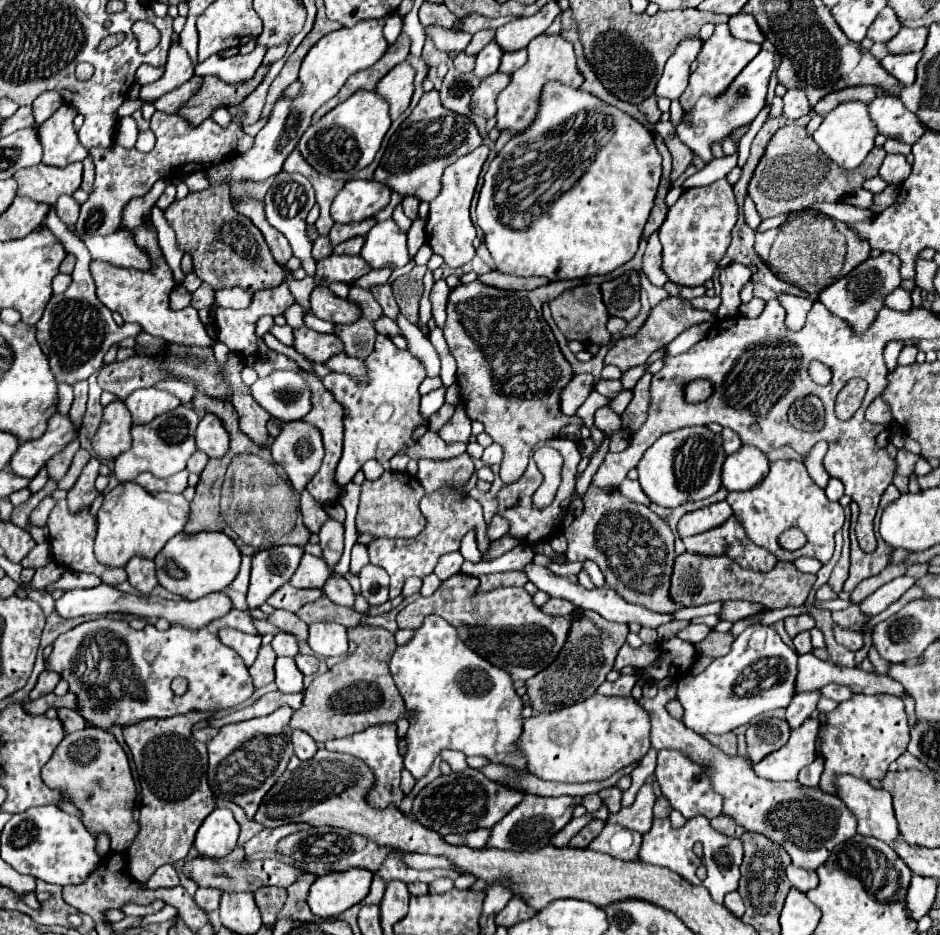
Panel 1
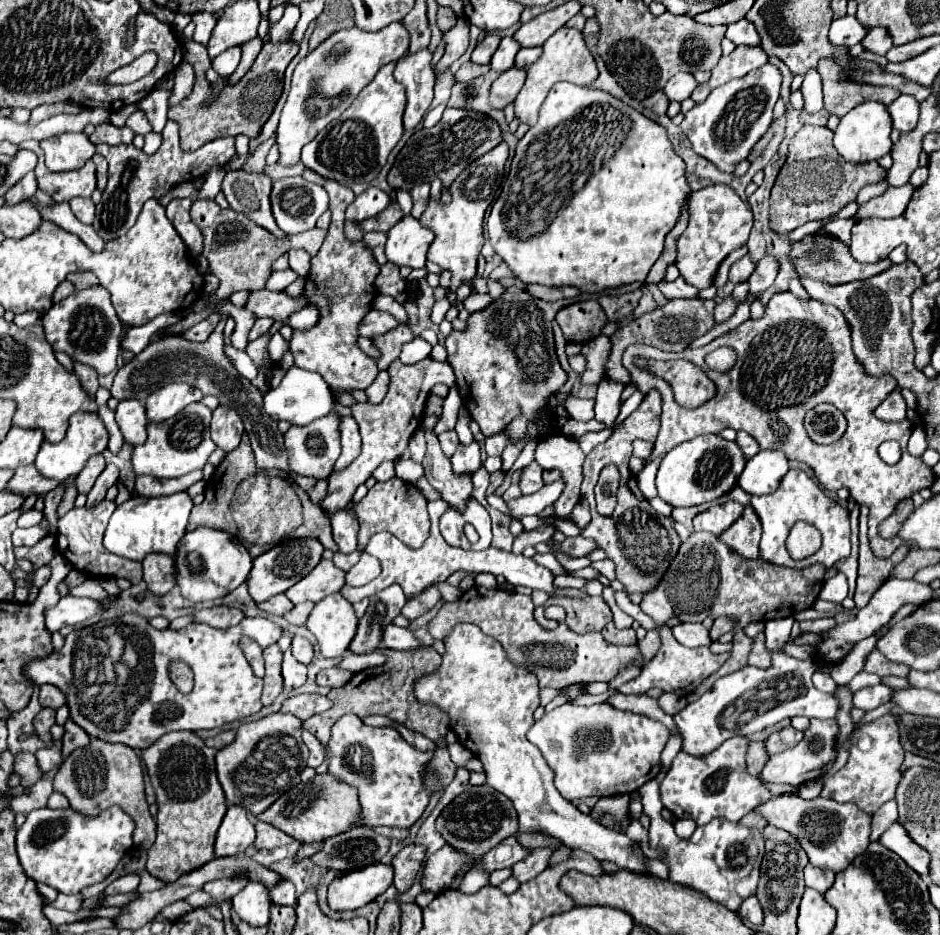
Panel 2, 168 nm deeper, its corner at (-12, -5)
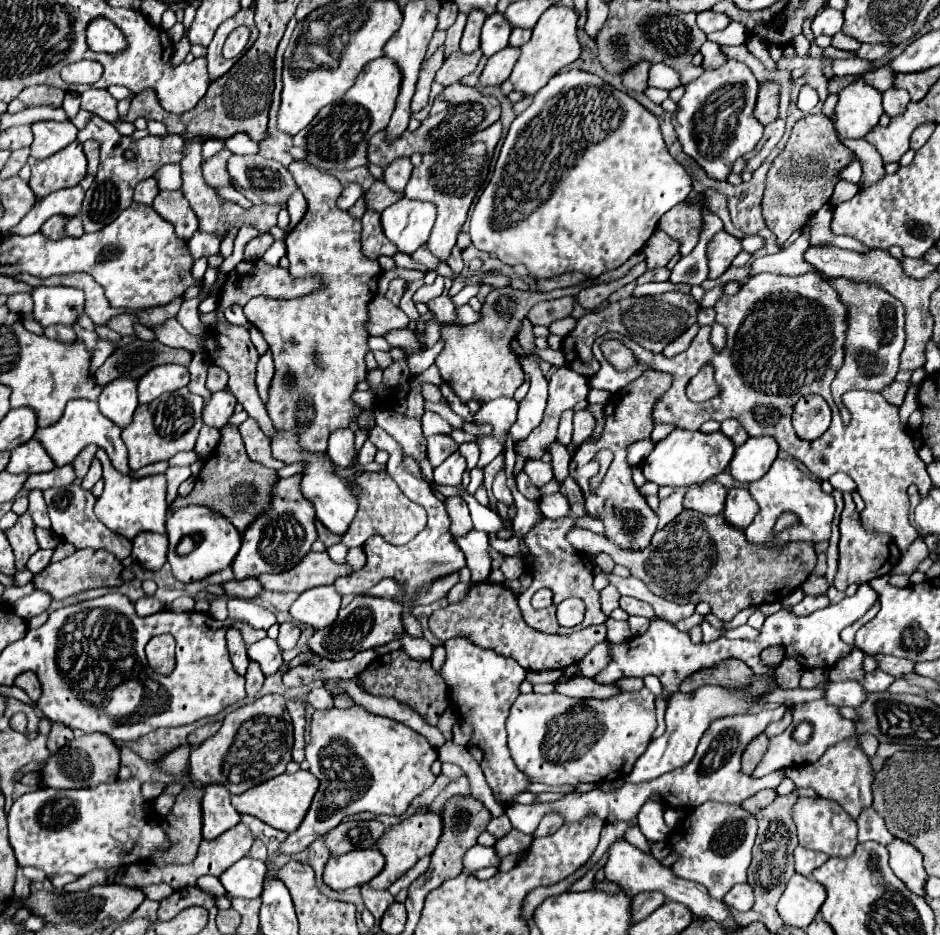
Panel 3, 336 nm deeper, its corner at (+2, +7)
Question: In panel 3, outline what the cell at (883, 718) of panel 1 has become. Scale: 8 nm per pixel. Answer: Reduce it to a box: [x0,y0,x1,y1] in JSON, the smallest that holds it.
[786,736,874,818]

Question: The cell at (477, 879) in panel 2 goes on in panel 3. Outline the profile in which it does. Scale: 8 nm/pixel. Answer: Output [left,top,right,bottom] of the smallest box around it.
[464,846,498,874]

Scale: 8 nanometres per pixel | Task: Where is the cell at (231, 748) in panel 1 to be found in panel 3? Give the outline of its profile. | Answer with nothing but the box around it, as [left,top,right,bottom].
[190,694,294,794]

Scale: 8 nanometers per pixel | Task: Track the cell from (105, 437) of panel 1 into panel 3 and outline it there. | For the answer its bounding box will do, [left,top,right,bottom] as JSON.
[98,378,138,428]

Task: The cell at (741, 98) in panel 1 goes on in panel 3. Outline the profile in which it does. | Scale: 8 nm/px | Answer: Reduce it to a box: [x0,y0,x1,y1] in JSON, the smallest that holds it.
[672,60,764,180]

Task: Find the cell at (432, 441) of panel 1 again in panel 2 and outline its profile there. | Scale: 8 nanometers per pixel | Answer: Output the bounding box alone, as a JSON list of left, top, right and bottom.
[422,430,472,508]

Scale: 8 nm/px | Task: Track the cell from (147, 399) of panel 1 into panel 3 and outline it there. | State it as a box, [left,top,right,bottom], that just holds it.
[138,364,190,404]

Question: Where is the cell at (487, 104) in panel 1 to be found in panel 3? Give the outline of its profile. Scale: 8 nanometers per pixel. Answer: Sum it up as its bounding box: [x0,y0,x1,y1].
[480,48,520,86]

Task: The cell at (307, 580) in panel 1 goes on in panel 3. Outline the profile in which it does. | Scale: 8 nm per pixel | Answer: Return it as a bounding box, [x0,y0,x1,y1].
[260,552,352,592]

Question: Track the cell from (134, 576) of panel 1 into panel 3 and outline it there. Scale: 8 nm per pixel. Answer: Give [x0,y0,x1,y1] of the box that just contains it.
[132,532,168,570]

